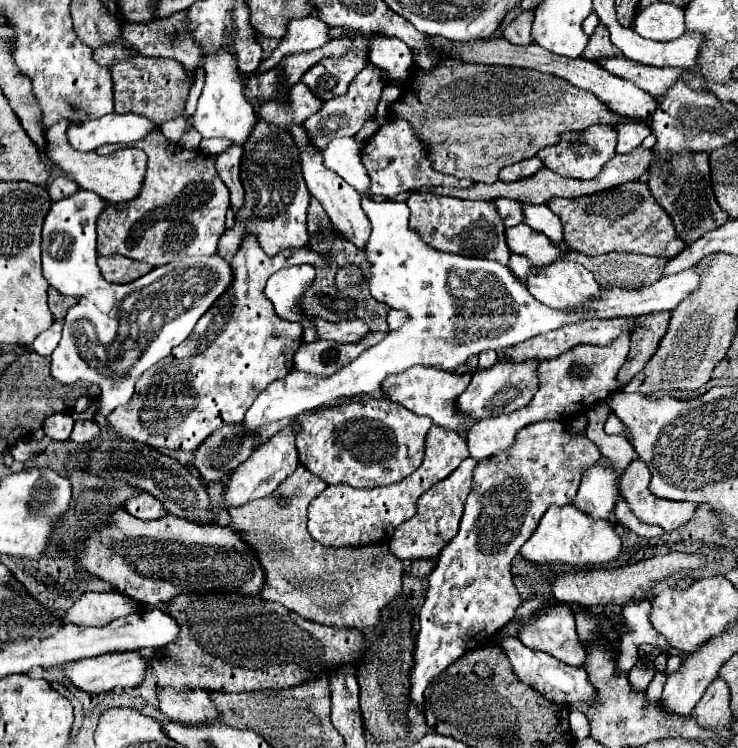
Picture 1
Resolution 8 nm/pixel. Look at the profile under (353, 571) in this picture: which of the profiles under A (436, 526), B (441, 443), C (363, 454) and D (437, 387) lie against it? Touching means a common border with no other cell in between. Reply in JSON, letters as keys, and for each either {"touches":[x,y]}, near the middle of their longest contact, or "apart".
{"A":{"touches":[392,553]},"B":{"touches":[328,545]},"C":{"touches":[314,473]},"D":"apart"}

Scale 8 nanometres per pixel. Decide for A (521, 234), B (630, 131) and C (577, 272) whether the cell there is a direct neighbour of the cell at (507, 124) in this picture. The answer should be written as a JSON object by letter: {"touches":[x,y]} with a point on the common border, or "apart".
{"A":"apart","B":{"touches":[626,122]},"C":"apart"}

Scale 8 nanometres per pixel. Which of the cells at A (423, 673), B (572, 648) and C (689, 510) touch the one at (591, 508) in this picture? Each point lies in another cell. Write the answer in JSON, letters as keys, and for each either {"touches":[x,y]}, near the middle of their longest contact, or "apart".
{"A":{"touches":[580,481]},"B":"apart","C":{"touches":[617,486]}}

